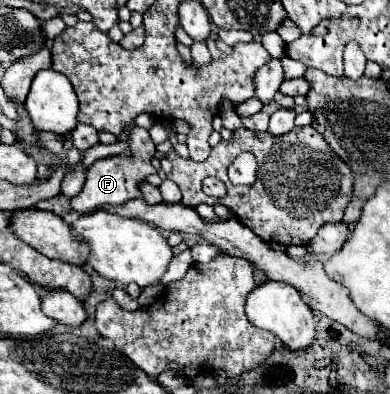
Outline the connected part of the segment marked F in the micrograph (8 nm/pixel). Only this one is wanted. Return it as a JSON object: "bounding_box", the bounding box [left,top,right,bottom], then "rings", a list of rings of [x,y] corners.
{"bounding_box":[71,127,157,215],"rings":[[[133,127],[131,129],[131,133],[127,137],[127,143],[131,147],[131,155],[129,157],[115,155],[115,159],[101,159],[99,163],[93,163],[89,167],[87,181],[85,181],[81,193],[71,199],[73,211],[77,211],[79,215],[85,215],[85,213],[93,213],[101,205],[121,205],[125,201],[141,197],[139,183],[145,181],[149,175],[157,173],[155,167],[151,165],[151,159],[155,155],[155,143],[151,141],[147,129],[141,129],[141,127]]]}

